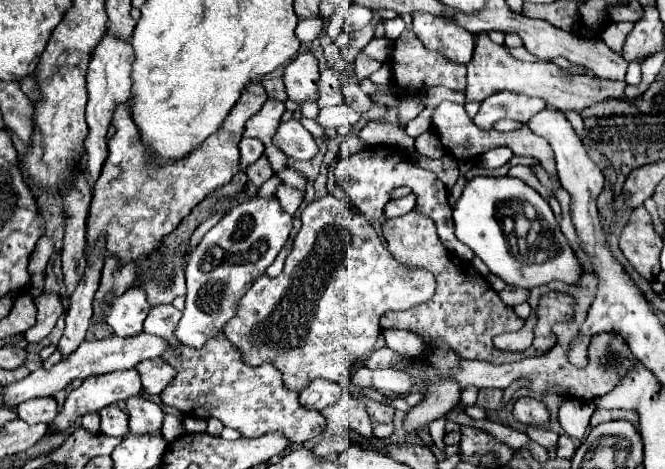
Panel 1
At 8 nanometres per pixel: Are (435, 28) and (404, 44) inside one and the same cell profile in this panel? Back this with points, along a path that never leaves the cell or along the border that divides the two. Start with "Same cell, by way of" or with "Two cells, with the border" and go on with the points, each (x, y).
Two cells, with the border (412, 28), (414, 34), (426, 47), (426, 50), (439, 52), (442, 56), (446, 57), (446, 60), (454, 62), (454, 64), (466, 65)

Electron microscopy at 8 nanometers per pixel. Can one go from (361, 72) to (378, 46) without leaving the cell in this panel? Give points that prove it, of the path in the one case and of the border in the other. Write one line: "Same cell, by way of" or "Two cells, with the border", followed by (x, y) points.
Two cells, with the border (362, 50), (365, 52), (365, 54), (367, 54), (367, 56), (371, 56), (371, 58), (374, 58), (379, 62), (383, 62)

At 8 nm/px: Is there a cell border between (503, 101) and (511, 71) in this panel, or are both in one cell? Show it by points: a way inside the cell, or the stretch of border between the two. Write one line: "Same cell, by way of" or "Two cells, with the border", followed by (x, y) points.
Two cells, with the border (481, 103), (498, 92), (515, 91), (518, 94), (529, 97), (543, 98), (547, 104)

